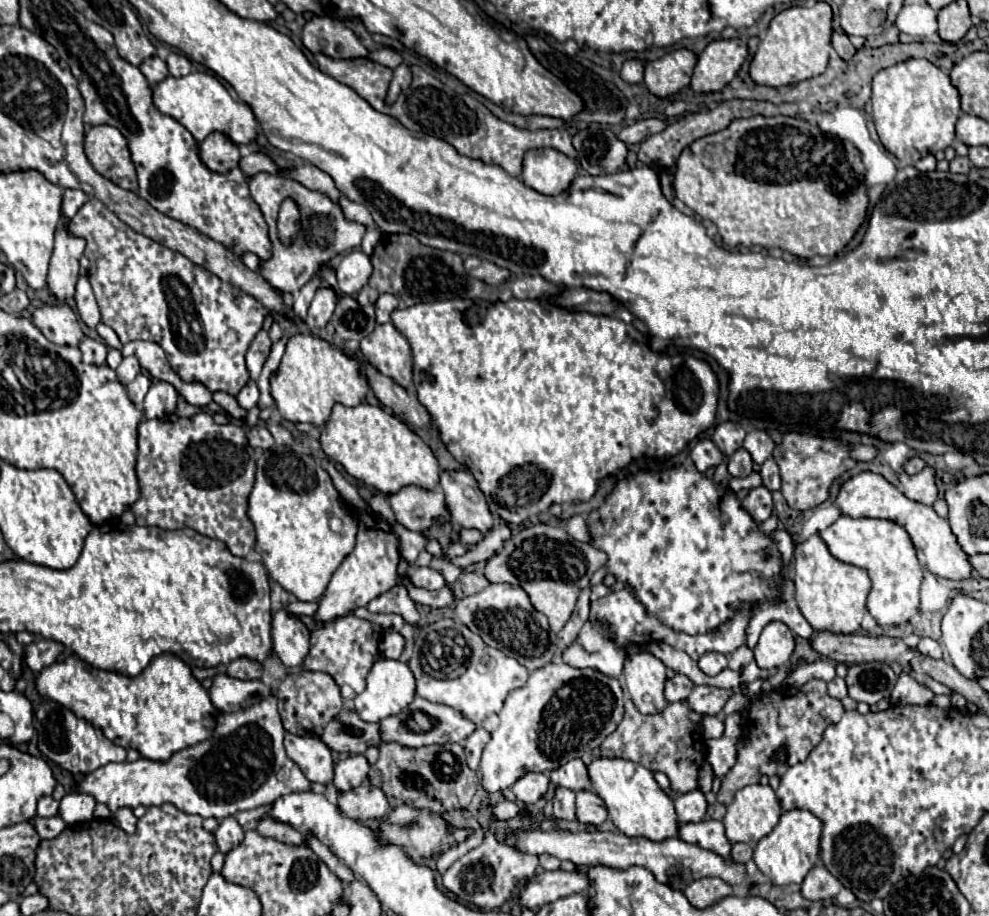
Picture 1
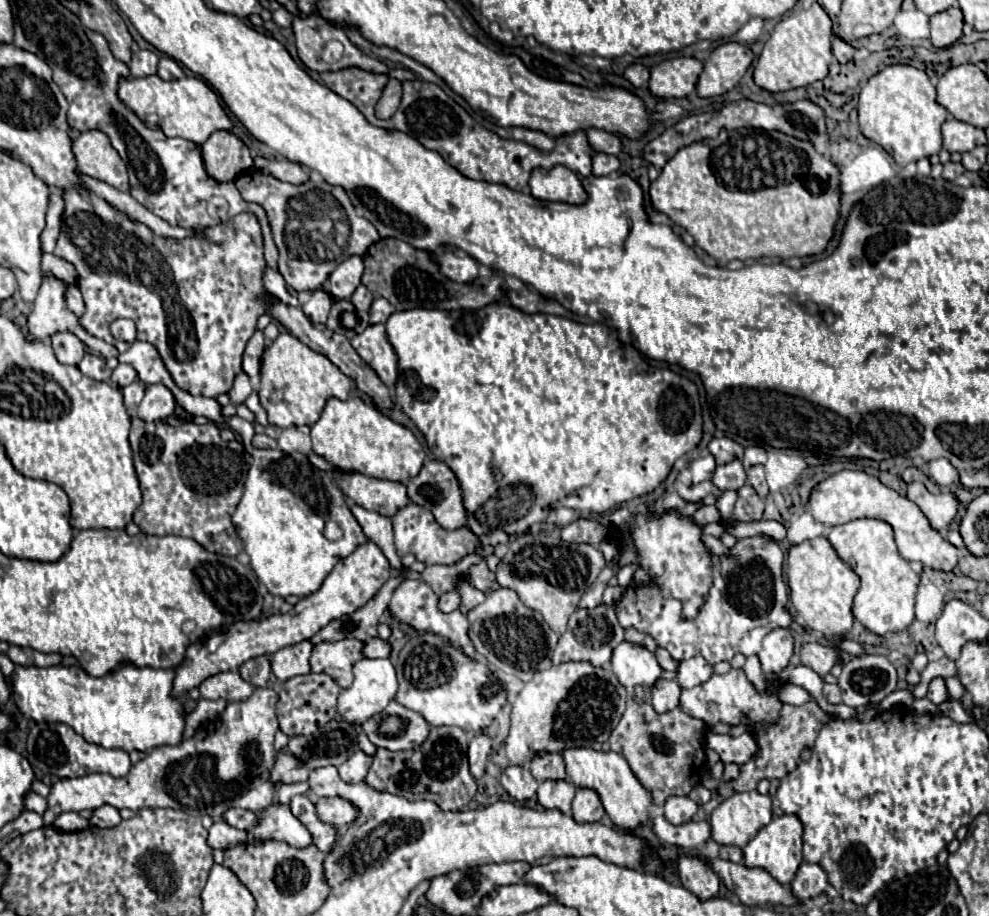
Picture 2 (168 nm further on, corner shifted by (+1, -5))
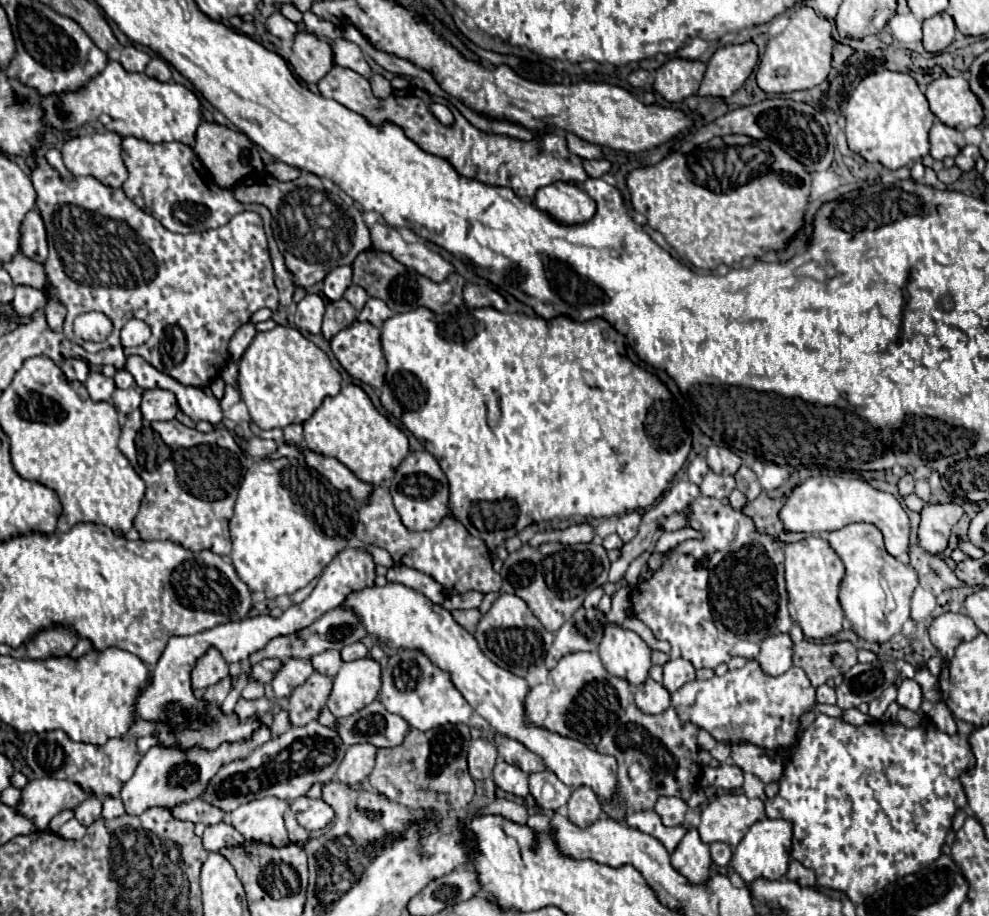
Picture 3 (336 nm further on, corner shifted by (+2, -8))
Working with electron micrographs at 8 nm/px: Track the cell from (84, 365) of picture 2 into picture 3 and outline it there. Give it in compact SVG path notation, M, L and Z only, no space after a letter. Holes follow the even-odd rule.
M92 371L86 381L86 389L92 401L110 401L116 385L112 377L104 377L100 371Z

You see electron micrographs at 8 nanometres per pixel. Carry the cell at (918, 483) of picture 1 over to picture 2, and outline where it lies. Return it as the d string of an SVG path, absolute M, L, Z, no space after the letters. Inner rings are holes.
M909 482L907 484L907 498L913 500L921 512L929 518L935 530L945 530L955 514L957 514L957 500L953 494L931 494L923 482Z

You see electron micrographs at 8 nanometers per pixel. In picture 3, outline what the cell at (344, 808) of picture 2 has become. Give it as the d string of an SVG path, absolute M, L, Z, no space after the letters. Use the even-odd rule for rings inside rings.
M298 797L296 801L290 803L290 809L296 813L298 823L308 831L324 829L334 819L332 807L328 807L322 799Z

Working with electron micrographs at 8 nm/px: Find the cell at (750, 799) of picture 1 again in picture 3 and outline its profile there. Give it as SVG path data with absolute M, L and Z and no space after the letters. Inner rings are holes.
M724 793L710 801L700 813L700 839L704 843L722 841L736 847L750 825L764 819L764 803L744 793Z

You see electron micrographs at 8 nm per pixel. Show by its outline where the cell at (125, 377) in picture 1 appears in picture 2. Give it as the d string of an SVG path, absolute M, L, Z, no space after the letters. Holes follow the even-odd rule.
M119 364L115 370L113 370L113 374L111 374L111 382L115 382L117 386L127 386L127 384L131 384L133 380L137 378L137 372L135 372L135 368L131 368L129 364Z

